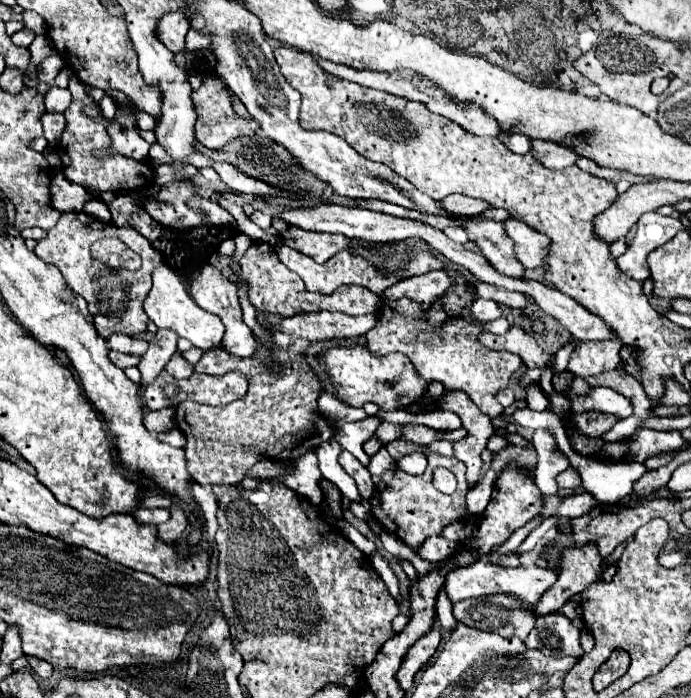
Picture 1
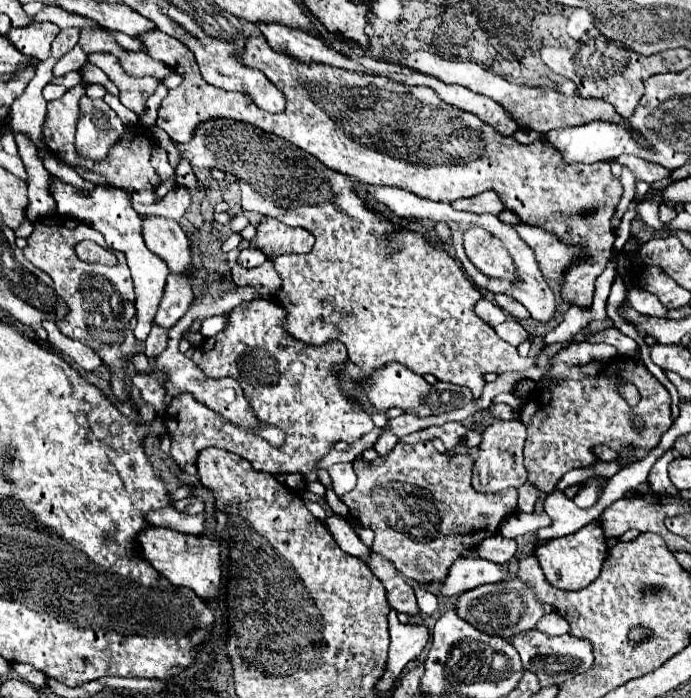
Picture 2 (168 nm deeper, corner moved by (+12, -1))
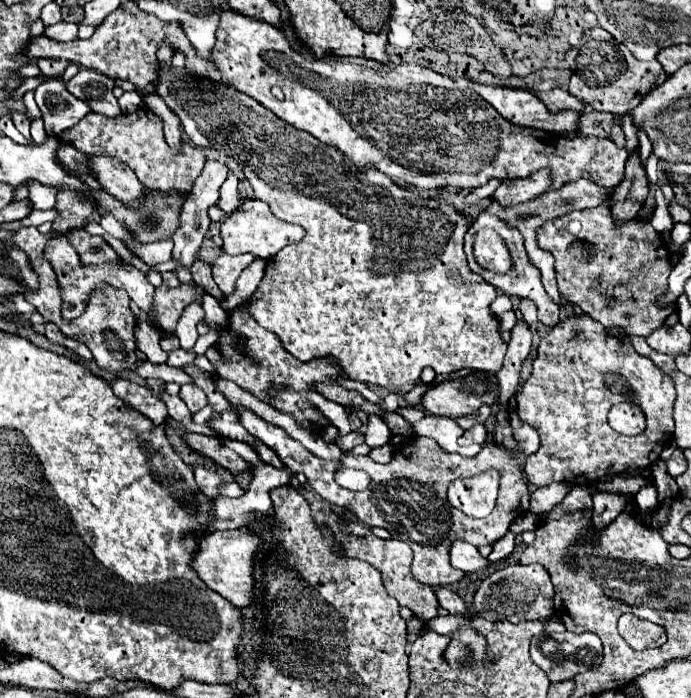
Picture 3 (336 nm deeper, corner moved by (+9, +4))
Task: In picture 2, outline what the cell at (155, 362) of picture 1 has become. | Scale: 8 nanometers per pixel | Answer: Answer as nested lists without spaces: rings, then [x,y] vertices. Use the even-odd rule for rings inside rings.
[[[168,275],[168,285],[164,291],[162,303],[158,307],[158,313],[154,317],[154,323],[170,331],[180,321],[180,317],[184,317],[192,299],[194,299],[194,293],[192,293],[190,281],[186,277]]]

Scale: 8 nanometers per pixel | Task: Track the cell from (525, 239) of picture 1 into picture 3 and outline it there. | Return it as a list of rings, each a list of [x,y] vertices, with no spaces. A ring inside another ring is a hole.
[[[603,204],[597,208],[571,212],[563,218],[545,222],[537,232],[537,242],[541,248],[553,252],[555,256],[555,276],[559,294],[567,302],[579,306],[593,320],[601,322],[605,328],[619,326],[629,336],[649,336],[675,310],[675,302],[665,308],[655,306],[655,298],[659,298],[659,294],[667,290],[667,276],[673,266],[671,266],[671,254],[663,238],[655,232],[651,220],[647,220],[645,216],[637,216],[631,222],[619,224],[613,220],[611,208]]]

